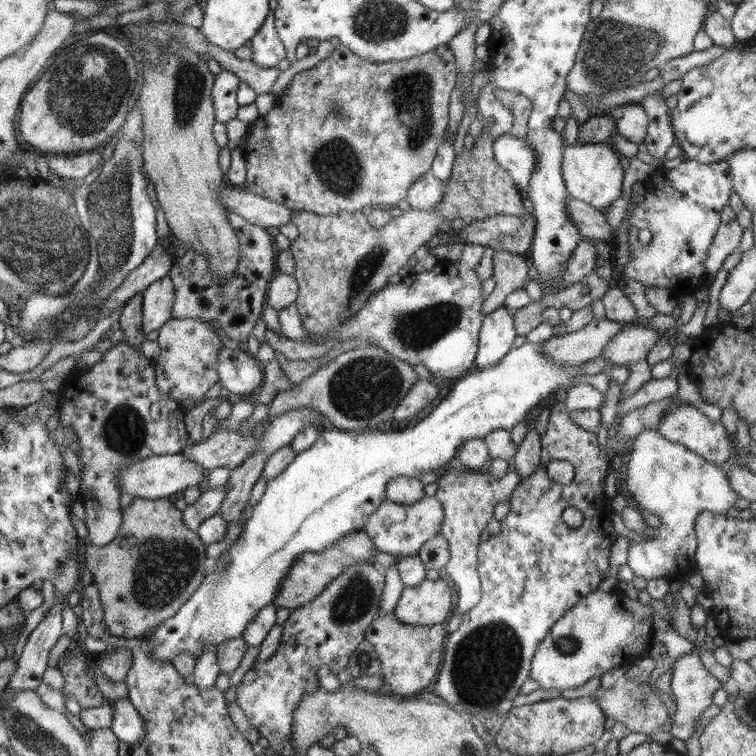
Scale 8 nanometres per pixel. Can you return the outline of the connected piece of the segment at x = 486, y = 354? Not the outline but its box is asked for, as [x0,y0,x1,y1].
[476,306,516,368]

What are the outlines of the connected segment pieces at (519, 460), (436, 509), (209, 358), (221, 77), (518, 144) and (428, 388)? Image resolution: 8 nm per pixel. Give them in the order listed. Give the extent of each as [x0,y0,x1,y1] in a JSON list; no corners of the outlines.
[[514,423,541,479],[362,495,443,556],[154,318,224,406],[211,70,241,123],[493,133,537,190],[389,379,442,427]]

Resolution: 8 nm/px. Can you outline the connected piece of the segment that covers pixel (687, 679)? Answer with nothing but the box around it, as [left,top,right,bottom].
[670,653,723,740]

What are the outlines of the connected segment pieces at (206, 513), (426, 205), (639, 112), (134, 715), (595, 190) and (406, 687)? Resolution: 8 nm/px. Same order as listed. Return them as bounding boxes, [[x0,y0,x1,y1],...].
[[182,486,225,531],[407,173,447,211],[607,104,649,145],[110,698,147,746],[560,132,625,210],[365,612,445,698]]

